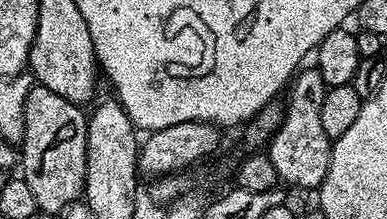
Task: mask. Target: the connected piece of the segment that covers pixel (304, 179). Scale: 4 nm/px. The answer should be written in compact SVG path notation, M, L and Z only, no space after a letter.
M307 67L294 77L290 85L291 101L286 101L283 121L269 141L269 155L284 185L287 183L295 188L315 190L323 183L329 170L333 141L327 137L321 126L321 102L328 90L327 83L325 78L321 78L318 68Z

